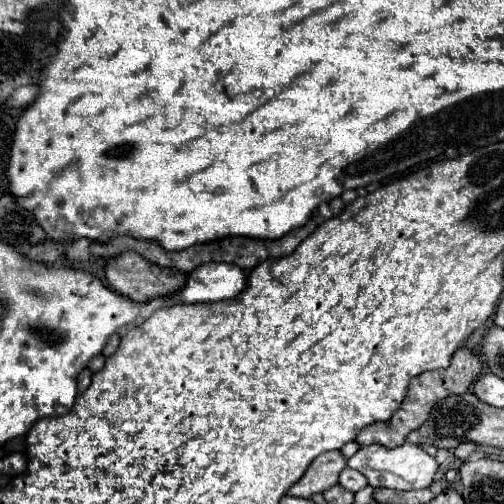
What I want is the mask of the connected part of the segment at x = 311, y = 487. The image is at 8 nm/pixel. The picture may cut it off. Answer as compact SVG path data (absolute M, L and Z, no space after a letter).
M341 450L325 452L317 456L317 460L307 468L303 478L289 490L289 494L311 498L317 492L325 492L337 484L337 476L343 468L347 468L347 458L341 454Z

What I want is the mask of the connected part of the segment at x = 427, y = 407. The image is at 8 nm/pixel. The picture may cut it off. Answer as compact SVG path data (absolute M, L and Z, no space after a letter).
M459 348L453 358L451 358L451 366L443 368L443 370L433 370L433 372L425 372L417 378L413 378L411 386L409 386L409 394L403 400L401 408L393 414L393 418L389 422L377 422L371 424L369 428L363 428L363 432L355 438L361 446L369 446L369 444L383 444L385 448L397 448L405 442L407 434L411 430L417 430L427 418L429 412L435 404L439 404L441 400L445 400L451 394L465 394L471 390L471 384L475 384L479 380L479 376L483 374L483 360L479 358L479 354L475 354L469 348Z

